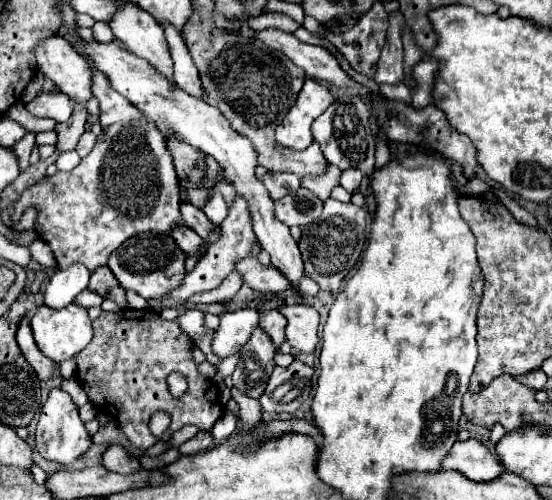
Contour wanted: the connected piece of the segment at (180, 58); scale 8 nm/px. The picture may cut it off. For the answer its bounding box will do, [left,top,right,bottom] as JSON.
[160,22,202,96]

